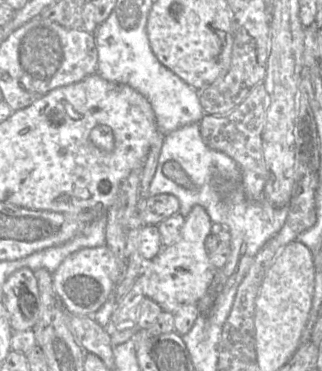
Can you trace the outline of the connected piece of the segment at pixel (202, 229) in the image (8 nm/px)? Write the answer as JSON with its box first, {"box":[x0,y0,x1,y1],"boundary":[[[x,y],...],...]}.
{"box":[144,205,216,313],"boundary":[[[195,205],[185,219],[181,232],[181,239],[161,251],[144,266],[148,278],[144,295],[154,300],[164,311],[174,313],[184,305],[197,304],[211,286],[216,271],[209,260],[204,243],[211,233],[212,221],[206,210]]]}

